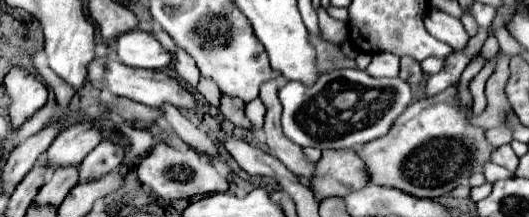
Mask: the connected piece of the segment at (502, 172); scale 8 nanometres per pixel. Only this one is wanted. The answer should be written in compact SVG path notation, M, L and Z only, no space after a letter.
M487 162L483 164L483 174L487 178L487 182L495 182L495 180L505 180L505 178L513 178L513 174L493 162Z

